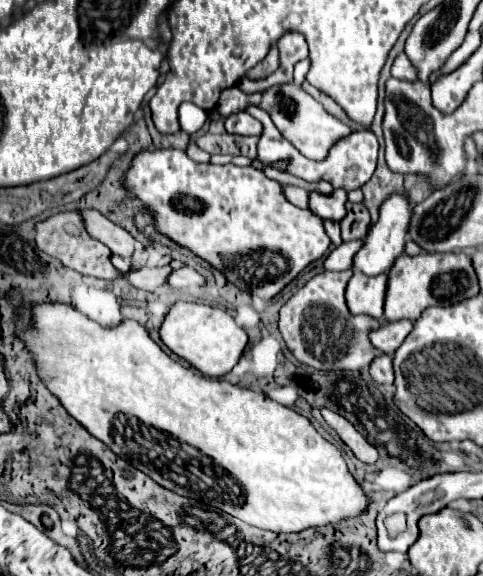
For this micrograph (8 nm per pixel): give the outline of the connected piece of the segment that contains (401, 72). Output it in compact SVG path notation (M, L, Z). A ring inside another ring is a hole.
M400 54L394 64L392 64L392 76L398 80L407 80L408 82L416 81L418 79L417 70L412 66L410 58L406 54Z

